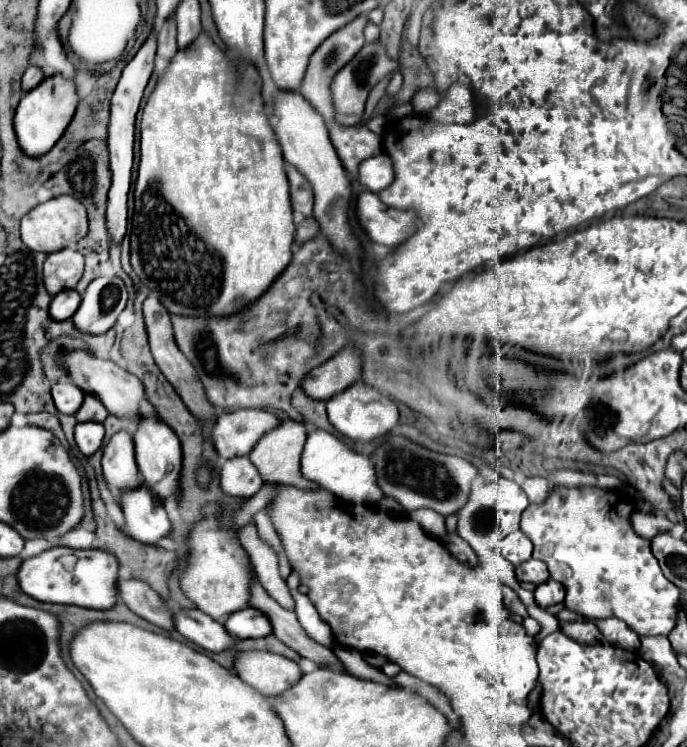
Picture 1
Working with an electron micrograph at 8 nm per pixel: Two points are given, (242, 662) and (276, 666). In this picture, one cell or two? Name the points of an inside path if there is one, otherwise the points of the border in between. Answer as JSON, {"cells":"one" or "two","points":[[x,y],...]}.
{"cells":"one","points":[[259,662]]}

